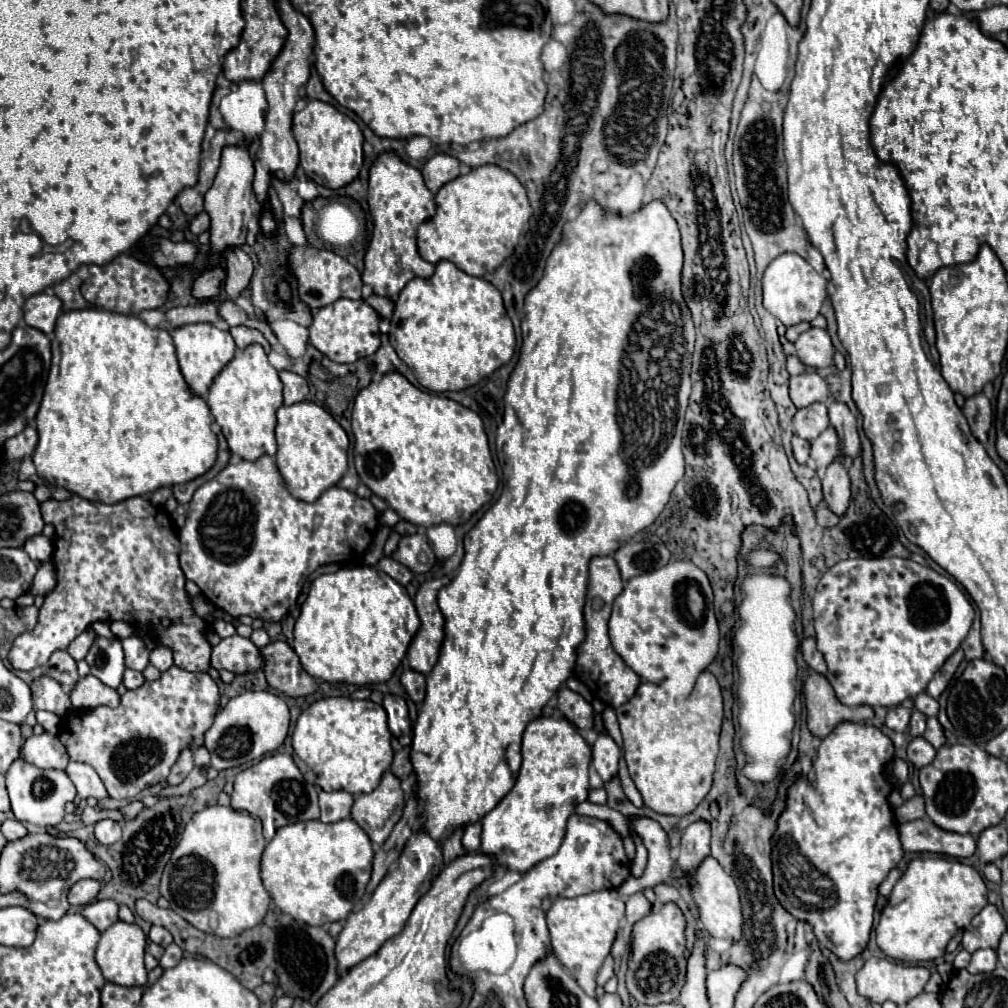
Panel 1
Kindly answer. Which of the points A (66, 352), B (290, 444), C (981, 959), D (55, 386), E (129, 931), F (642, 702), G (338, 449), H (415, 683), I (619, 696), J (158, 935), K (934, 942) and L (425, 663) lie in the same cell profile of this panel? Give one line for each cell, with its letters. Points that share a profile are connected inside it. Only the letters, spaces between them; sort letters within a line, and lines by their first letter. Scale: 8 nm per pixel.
A D
B G
C
E
F
H
I
J
K
L

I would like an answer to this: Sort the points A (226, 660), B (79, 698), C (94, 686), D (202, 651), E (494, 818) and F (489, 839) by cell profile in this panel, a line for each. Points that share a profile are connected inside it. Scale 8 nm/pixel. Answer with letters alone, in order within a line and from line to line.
A
B C
D
E F

